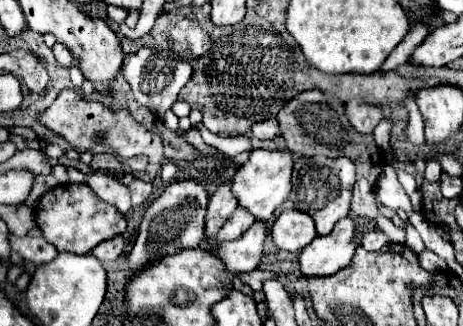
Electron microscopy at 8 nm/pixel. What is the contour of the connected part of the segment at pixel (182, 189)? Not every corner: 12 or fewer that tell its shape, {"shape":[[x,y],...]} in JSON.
{"shape":[[171,183],[143,215],[131,279],[147,261],[205,249],[209,195]]}

